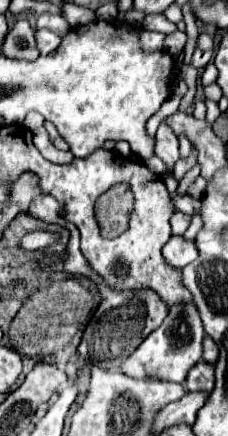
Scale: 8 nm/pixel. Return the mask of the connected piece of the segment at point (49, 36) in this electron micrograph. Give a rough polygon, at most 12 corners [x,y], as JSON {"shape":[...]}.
{"shape":[[38,29],[38,49],[42,55],[58,49],[62,35],[52,29]]}

